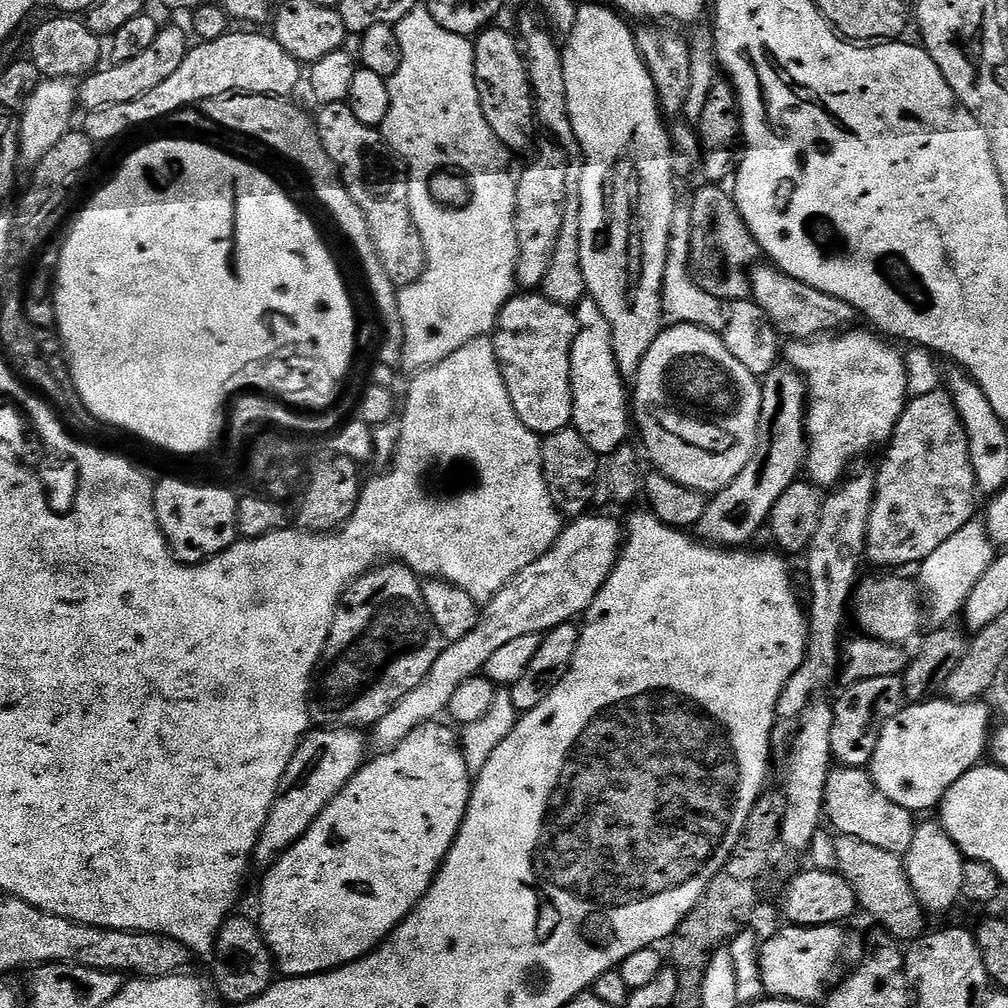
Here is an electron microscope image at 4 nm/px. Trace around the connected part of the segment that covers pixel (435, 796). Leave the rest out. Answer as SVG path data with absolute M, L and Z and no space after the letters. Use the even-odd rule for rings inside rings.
M429 722L421 724L413 732L393 745L392 748L381 751L376 757L360 765L358 771L328 805L321 810L318 818L309 825L303 834L289 845L284 852L277 855L272 868L264 876L264 885L260 888L260 920L258 919L258 932L262 937L262 944L268 947L267 955L274 961L275 967L281 968L283 975L288 978L301 976L316 976L319 972L333 972L344 964L353 964L355 960L367 955L391 933L392 929L411 911L413 905L421 899L425 889L431 884L432 877L452 844L456 831L463 820L464 811L468 805L468 793L471 791L471 781L467 773L457 774L456 770L463 771L464 761L459 749L448 741L448 736L439 728L439 723Z

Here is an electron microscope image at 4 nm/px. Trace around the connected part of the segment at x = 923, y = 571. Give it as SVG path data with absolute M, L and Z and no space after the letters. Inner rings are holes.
M973 518L953 534L946 538L930 558L926 558L918 566L920 572L920 588L924 591L924 604L928 607L928 616L933 625L940 626L945 623L944 612L956 613L963 607L964 600L970 590L986 574L989 564L994 559L994 545L988 539L987 529L979 519Z

